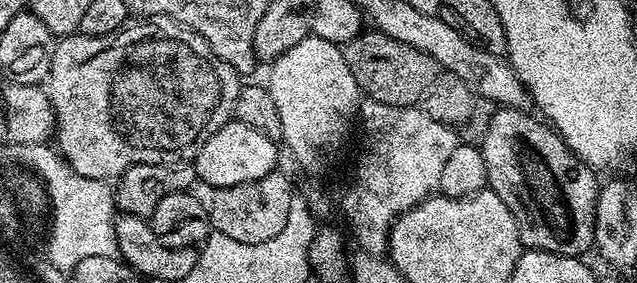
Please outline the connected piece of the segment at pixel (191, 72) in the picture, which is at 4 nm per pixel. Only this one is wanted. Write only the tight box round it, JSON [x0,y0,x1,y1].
[45,16,241,182]

